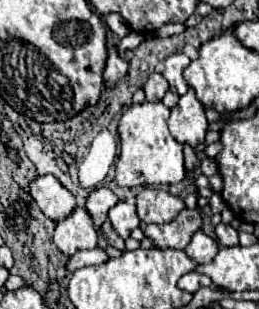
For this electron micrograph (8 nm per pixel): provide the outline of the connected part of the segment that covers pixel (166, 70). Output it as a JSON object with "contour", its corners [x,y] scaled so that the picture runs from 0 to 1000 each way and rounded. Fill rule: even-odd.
{"contour":[[[699,168],[653,181],[653,188],[629,201],[622,239],[629,239],[637,259],[653,265],[653,291],[676,298],[676,304],[691,304],[691,311],[707,311],[707,304],[722,298],[722,285],[730,285],[722,265],[707,259],[707,227],[730,214],[730,201],[737,201],[737,194],[730,194],[714,175],[699,175]]]}

